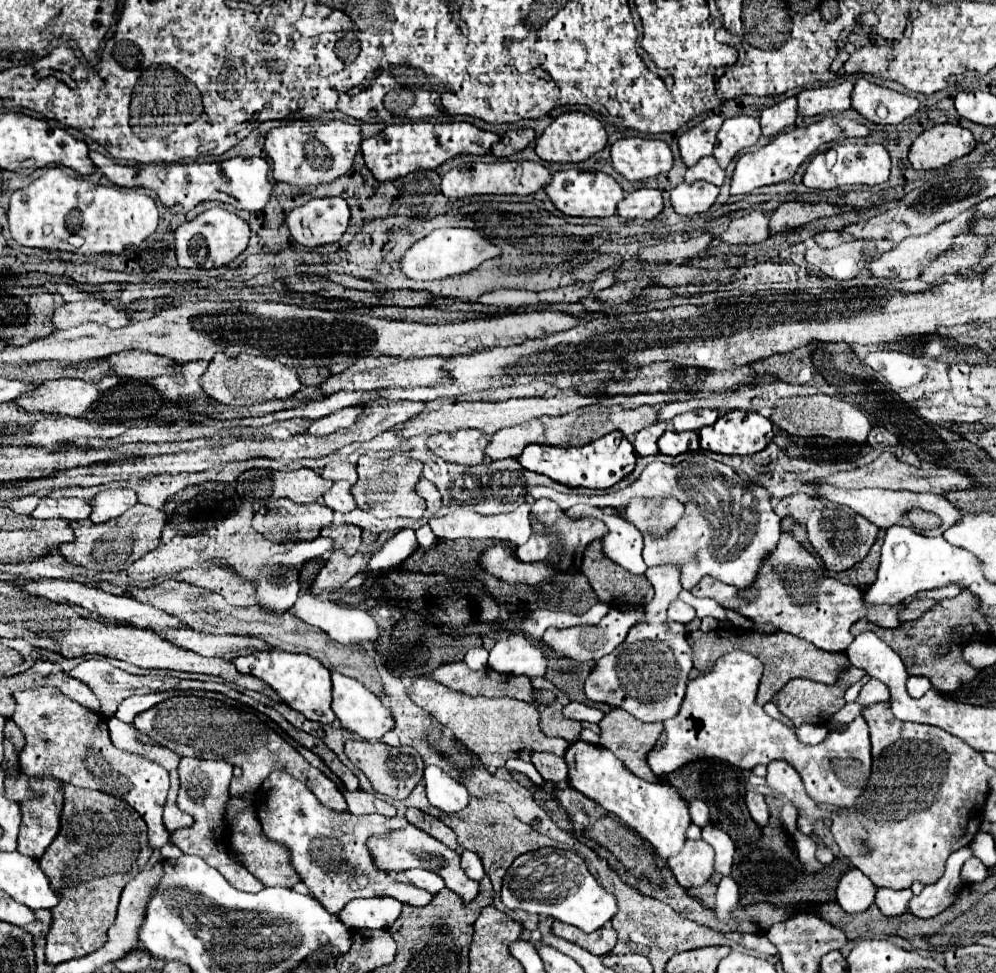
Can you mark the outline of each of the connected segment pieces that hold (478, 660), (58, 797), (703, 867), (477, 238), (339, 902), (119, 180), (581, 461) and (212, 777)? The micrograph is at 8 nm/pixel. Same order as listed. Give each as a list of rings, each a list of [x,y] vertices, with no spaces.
[[[483,647],[469,649],[469,651],[465,653],[465,663],[467,663],[467,667],[473,669],[473,671],[485,667],[485,665],[487,665],[487,651],[485,651]]]
[[[29,777],[33,791],[43,793],[39,799],[23,801],[23,821],[19,831],[19,847],[21,855],[33,857],[35,861],[45,853],[59,831],[59,815],[63,809],[63,795],[59,791],[61,781],[57,779],[37,779]]]
[[[703,839],[685,841],[685,847],[681,853],[673,855],[667,859],[673,875],[677,877],[679,885],[689,889],[689,887],[699,887],[705,881],[709,881],[713,873],[713,847],[705,843]]]
[[[453,227],[453,229],[437,229],[425,239],[417,241],[401,259],[401,269],[407,277],[417,279],[417,281],[435,281],[443,277],[453,277],[461,273],[469,273],[477,269],[483,261],[499,257],[501,249],[493,245],[489,239],[485,239],[477,229],[463,229],[463,227]]]
[[[273,771],[255,795],[253,805],[261,819],[263,831],[271,841],[281,841],[291,851],[291,861],[301,881],[313,891],[315,899],[333,915],[337,915],[351,899],[357,897],[393,897],[413,907],[425,907],[433,899],[431,893],[409,883],[393,881],[379,871],[369,855],[365,841],[371,835],[391,833],[383,815],[351,815],[337,813],[319,803],[303,781],[285,771]]]
[[[91,151],[91,159],[95,167],[115,185],[127,189],[131,187],[153,189],[165,207],[173,207],[179,203],[185,207],[185,213],[203,201],[221,201],[233,205],[235,209],[257,213],[265,209],[273,193],[273,185],[267,179],[269,163],[261,157],[249,157],[249,159],[235,157],[223,163],[183,163],[183,165],[171,163],[171,165],[141,165],[141,167],[117,165],[113,157],[95,151]]]
[[[621,431],[603,435],[583,447],[549,447],[549,445],[527,445],[527,449],[517,457],[517,461],[533,473],[551,477],[553,481],[567,487],[589,487],[589,489],[609,489],[619,483],[635,469],[637,453],[633,445],[623,437]]]
[[[183,757],[179,761],[179,795],[177,805],[181,811],[189,813],[195,823],[191,827],[178,829],[171,834],[171,842],[177,845],[185,855],[197,855],[205,859],[211,867],[215,867],[235,889],[257,893],[265,885],[251,875],[241,863],[233,861],[229,857],[227,838],[230,838],[229,828],[224,821],[225,805],[229,803],[229,783],[231,783],[231,765],[227,761],[203,761],[203,759],[191,759]]]

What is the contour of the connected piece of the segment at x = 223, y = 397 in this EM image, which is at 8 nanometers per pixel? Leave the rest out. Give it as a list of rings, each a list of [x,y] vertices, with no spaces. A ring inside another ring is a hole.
[[[217,353],[215,359],[209,363],[209,369],[201,377],[203,391],[213,397],[217,403],[229,405],[229,407],[241,407],[241,405],[255,405],[269,399],[287,399],[293,397],[301,389],[301,381],[297,377],[295,369],[289,369],[281,365],[279,361],[271,361],[269,367],[259,369],[247,365],[247,357],[237,357],[231,363],[225,361],[223,353]]]

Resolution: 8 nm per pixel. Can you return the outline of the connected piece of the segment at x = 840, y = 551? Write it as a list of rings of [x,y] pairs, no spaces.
[[[795,493],[785,499],[781,499],[775,507],[775,513],[783,517],[791,517],[793,521],[807,527],[807,539],[813,545],[813,549],[819,553],[819,557],[825,563],[827,571],[847,571],[863,561],[863,557],[869,553],[877,539],[877,527],[867,521],[865,517],[859,517],[853,509],[845,505],[837,505],[829,499],[817,499],[807,493]]]

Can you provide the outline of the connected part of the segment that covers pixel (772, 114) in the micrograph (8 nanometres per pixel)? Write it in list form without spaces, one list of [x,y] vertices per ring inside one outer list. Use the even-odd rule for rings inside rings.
[[[789,97],[761,113],[761,133],[773,137],[787,127],[793,127],[797,119],[797,99]]]

